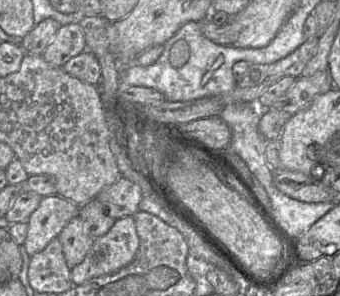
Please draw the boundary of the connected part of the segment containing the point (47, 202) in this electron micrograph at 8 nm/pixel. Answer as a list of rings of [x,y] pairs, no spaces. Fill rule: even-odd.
[[[59,195],[44,196],[27,220],[24,246],[29,256],[42,251],[52,239],[59,237],[69,221],[79,216],[80,209],[81,206]]]

